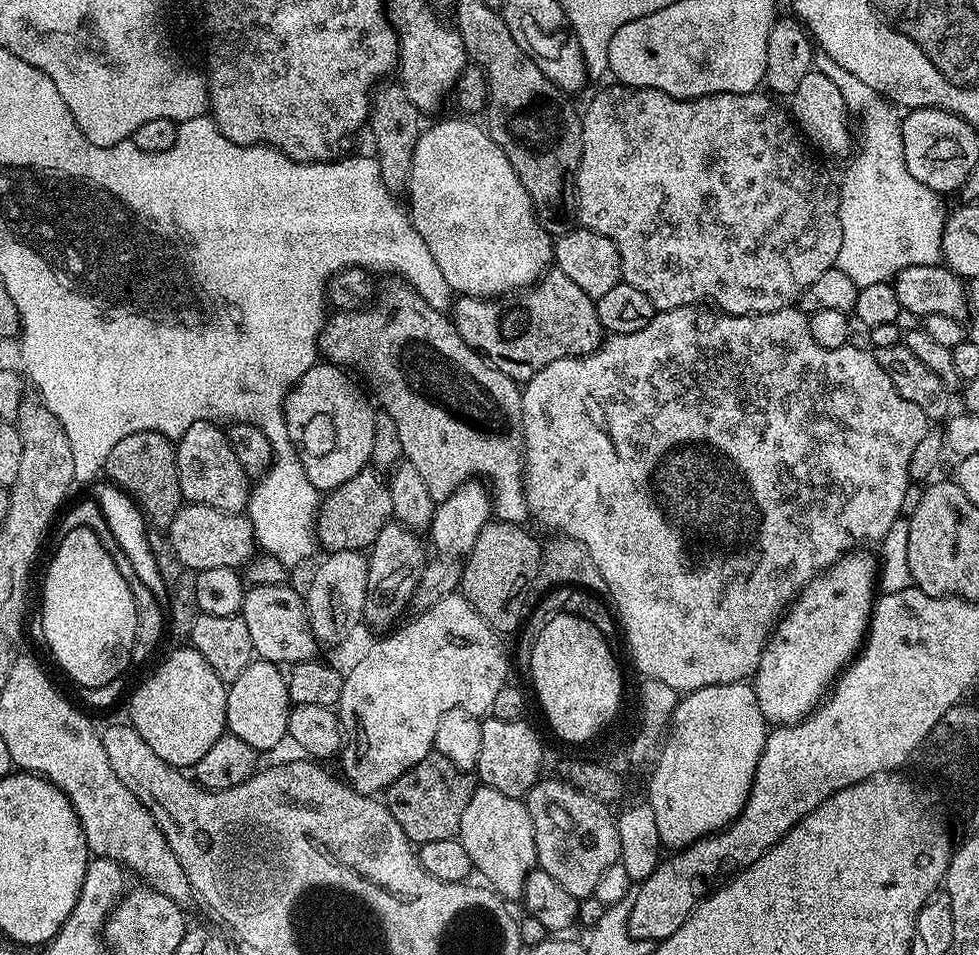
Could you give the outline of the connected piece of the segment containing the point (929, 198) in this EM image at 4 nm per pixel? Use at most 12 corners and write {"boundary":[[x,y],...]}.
{"boundary":[[820,54],[864,149],[839,181],[836,267],[860,289],[942,260],[946,211],[912,178],[901,113]]}

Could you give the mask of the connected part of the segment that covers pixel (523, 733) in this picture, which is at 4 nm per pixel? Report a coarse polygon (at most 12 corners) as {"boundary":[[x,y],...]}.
{"boundary":[[524,718],[481,723],[475,775],[514,799],[541,779],[544,748]]}

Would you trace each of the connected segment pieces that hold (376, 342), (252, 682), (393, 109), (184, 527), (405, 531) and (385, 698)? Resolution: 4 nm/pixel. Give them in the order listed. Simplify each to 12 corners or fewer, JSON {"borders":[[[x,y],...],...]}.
{"borders":[[[392,283],[319,355],[398,426],[434,502],[488,476],[523,525],[521,385]],[[253,659],[227,685],[227,731],[264,754],[288,735],[281,665]],[[398,82],[372,93],[374,155],[389,192],[408,186],[422,113]],[[185,503],[166,536],[195,573],[258,552],[247,515]],[[389,522],[366,556],[363,623],[391,629],[422,578],[420,539]],[[463,594],[347,669],[343,779],[383,793],[509,679]]]}

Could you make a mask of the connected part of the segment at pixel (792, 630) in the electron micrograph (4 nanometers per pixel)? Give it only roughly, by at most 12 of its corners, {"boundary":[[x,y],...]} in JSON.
{"boundary":[[853,550],[788,605],[754,673],[798,724],[861,651],[877,557]]}

